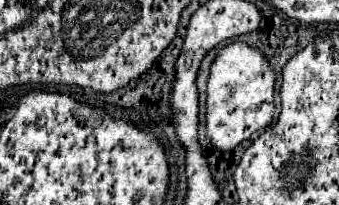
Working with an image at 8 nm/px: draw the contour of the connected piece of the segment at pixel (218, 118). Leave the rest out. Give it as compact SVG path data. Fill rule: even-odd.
M235 41L219 51L211 65L207 83L207 133L219 151L231 151L255 131L265 129L273 119L275 73L265 53L243 41Z

